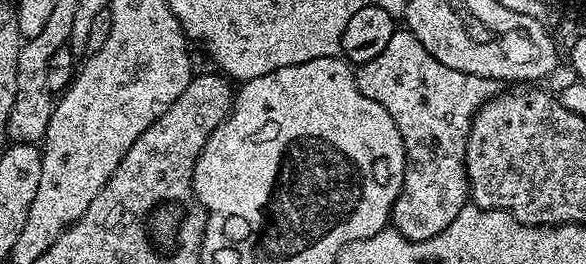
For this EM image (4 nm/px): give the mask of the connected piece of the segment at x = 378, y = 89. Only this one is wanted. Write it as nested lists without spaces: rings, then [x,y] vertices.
[[[398,31],[390,35],[390,43],[380,54],[374,55],[364,65],[355,70],[356,82],[366,95],[374,99],[386,111],[398,127],[404,144],[404,178],[396,202],[392,207],[391,228],[411,241],[425,241],[450,227],[465,205],[469,204],[467,167],[464,156],[467,153],[467,139],[470,135],[472,119],[481,107],[498,93],[498,83],[489,77],[470,75],[438,63],[422,43],[412,33]]]

